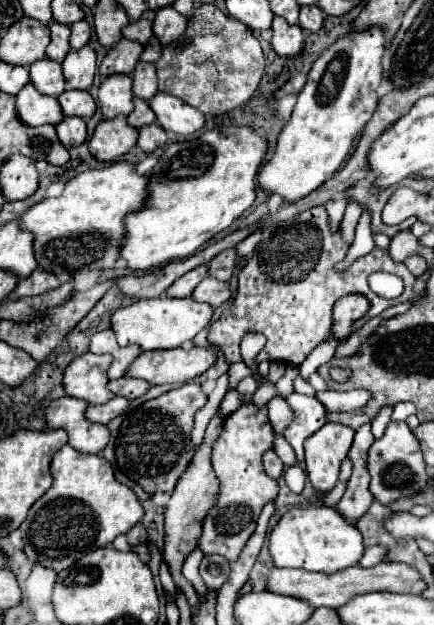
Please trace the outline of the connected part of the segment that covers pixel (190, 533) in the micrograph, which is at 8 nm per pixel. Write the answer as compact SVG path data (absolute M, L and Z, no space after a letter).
M217 413L217 415L211 419L211 423L209 423L209 427L207 427L207 431L205 431L205 439L203 439L201 447L197 449L195 457L191 459L191 465L187 467L187 471L183 473L183 477L179 477L177 487L175 487L175 491L173 491L173 495L171 495L171 501L169 501L169 505L167 505L167 511L165 511L165 549L163 549L163 557L165 557L165 561L167 561L169 567L171 567L173 581L185 591L187 601L189 601L191 607L197 605L199 597L195 595L193 585L189 585L189 581L183 579L181 567L183 567L183 561L185 561L187 553L197 545L197 541L199 541L199 537L201 537L201 523L203 523L203 519L205 519L205 515L207 515L207 509L213 505L215 495L217 495L217 491L219 491L219 481L217 481L217 477L215 477L215 471L211 471L211 445L213 445L213 441L215 441L215 439L219 437L219 433L221 433L219 429L221 429L221 425L223 425L223 419L225 419L225 417L223 417L221 413Z

